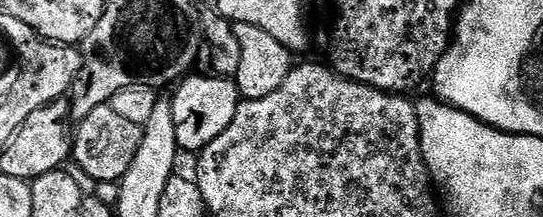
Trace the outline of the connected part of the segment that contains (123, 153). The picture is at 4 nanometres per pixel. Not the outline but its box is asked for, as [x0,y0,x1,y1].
[73,103,143,182]

